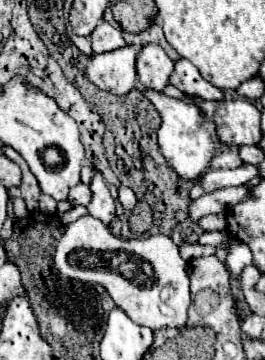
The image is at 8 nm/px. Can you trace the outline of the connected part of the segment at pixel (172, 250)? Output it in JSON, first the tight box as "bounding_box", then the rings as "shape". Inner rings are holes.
{"bounding_box":[54,214,190,330],"shape":[[[86,214],[74,224],[66,226],[64,236],[56,244],[54,264],[66,278],[102,284],[112,296],[114,304],[140,326],[148,326],[152,330],[186,326],[190,306],[188,264],[180,258],[178,246],[172,242],[172,238],[164,234],[120,240],[106,224]]]}

